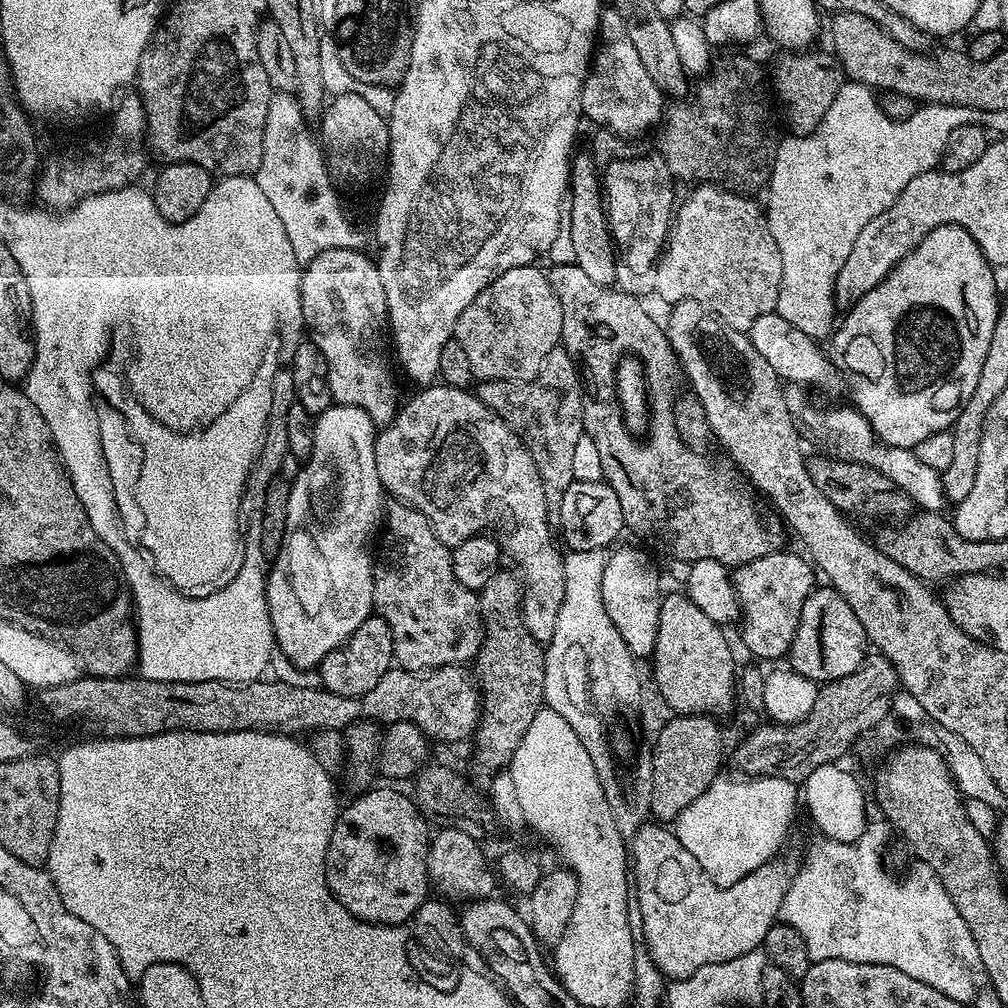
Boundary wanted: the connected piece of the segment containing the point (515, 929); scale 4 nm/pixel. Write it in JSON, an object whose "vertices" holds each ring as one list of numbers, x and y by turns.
{"vertices":[[484,897,469,901,460,917,465,941,480,952,488,969,504,986,511,997,532,996,539,998,543,993,543,979,548,965,542,958,542,946,532,932,527,919,510,904,496,900,497,897]]}

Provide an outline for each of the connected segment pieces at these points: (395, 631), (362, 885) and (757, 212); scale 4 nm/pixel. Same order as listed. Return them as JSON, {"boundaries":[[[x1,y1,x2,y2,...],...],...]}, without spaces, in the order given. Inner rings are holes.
{"boundaries":[[[392,502,392,505,390,505,389,503,382,517,382,534,383,530,384,537,380,540,380,557,378,554,374,560,372,606,375,615,381,616,386,622,386,626,390,626,392,654,395,663,399,665,399,667,405,668,408,672,426,672,434,668,450,666,451,664,467,665,470,661,473,661,475,656,480,652,480,644,484,641,484,624,480,622,480,601,477,593,475,591,469,591,466,586,462,586,462,583,458,582,458,579,454,578,453,563,451,561,452,549,447,548,434,534,430,522,426,518,426,514,422,514,409,504]],[[372,788,343,805,326,850,326,882,338,902,367,924,411,921,430,896,428,827,415,799,392,788]],[[705,189,688,202,688,208,680,212,680,224,676,224,676,236,672,236,672,248,664,256,664,264,654,278,656,292,662,299,674,305,680,300,693,300,720,317,723,324,747,333,762,314,776,311,779,284,782,282,782,256,768,229,765,209,754,202,736,200,723,192]]]}

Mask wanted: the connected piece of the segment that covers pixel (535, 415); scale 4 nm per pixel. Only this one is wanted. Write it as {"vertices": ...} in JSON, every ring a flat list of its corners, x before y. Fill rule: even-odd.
{"vertices":[[563,346,550,350,542,370,529,380,485,380,477,383,474,395,490,411,496,412,510,426,519,429,519,437,528,447,528,453,534,458,534,466,541,474,542,487,545,490,549,511,548,520,552,526,559,525,559,509,562,494,566,486,575,480,573,471,574,448,580,436,584,435,582,406,584,389,576,363]]}

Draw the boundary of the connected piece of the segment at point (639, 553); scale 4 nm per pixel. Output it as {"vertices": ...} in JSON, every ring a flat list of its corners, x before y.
{"vertices":[[634,546,615,547,608,555,602,576,598,578,598,585,602,592,602,602,605,604,606,614,618,630,618,634,625,640,626,646,636,658,651,657,656,639,658,638,658,618,660,617,660,576,654,564,643,547]]}

